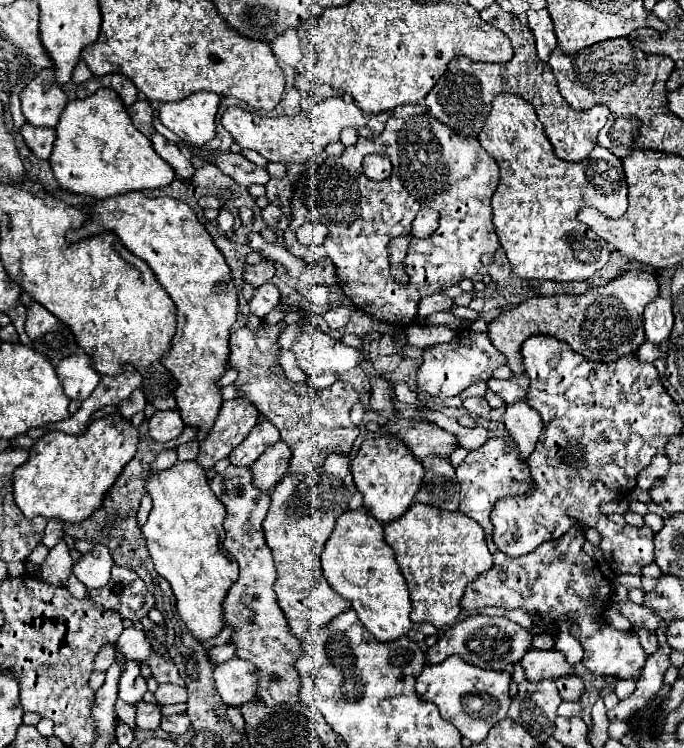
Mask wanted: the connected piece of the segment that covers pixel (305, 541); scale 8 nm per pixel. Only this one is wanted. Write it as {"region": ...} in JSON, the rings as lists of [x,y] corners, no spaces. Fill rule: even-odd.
{"region":[[[332,453],[326,457],[322,469],[314,473],[288,473],[272,491],[272,503],[262,527],[278,571],[274,583],[278,605],[286,615],[290,631],[298,639],[304,639],[310,629],[320,629],[332,617],[350,609],[350,601],[338,595],[324,579],[320,551],[334,531],[336,519],[348,511],[348,501],[354,493],[356,485],[350,473],[350,455],[346,453]]]}

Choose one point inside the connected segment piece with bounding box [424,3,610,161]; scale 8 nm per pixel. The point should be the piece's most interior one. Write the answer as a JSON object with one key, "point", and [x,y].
{"point":[461,98]}

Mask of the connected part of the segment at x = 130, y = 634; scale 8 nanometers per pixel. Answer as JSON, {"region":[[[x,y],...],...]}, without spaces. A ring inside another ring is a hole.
{"region":[[[124,629],[116,641],[116,647],[122,655],[128,655],[128,659],[136,659],[136,661],[142,661],[150,655],[150,647],[144,641],[144,633],[136,629]]]}

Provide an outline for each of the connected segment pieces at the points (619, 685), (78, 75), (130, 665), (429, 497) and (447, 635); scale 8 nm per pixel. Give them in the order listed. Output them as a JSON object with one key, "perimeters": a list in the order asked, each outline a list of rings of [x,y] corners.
{"perimeters":[[[[619,679],[615,682],[615,693],[620,700],[627,699],[636,689],[636,682],[633,680]]],[[[80,59],[80,63],[74,67],[74,73],[72,73],[72,81],[74,83],[84,83],[86,79],[90,79],[92,77],[92,73],[88,71],[88,65]]],[[[128,661],[126,669],[120,677],[120,689],[118,689],[118,699],[134,705],[142,699],[142,695],[148,691],[146,679],[140,675],[140,665],[136,661]]],[[[426,457],[420,459],[420,463],[424,467],[424,479],[418,493],[414,495],[414,501],[446,511],[456,511],[460,491],[456,469],[450,457]]],[[[474,615],[474,617],[466,617],[464,621],[448,627],[442,633],[442,637],[438,639],[438,643],[434,647],[430,647],[428,661],[430,663],[442,663],[450,655],[458,655],[466,663],[472,663],[476,667],[502,671],[508,665],[518,663],[530,647],[532,647],[532,635],[526,629],[522,629],[520,625],[516,625],[514,621],[510,621],[506,617]]]]}

